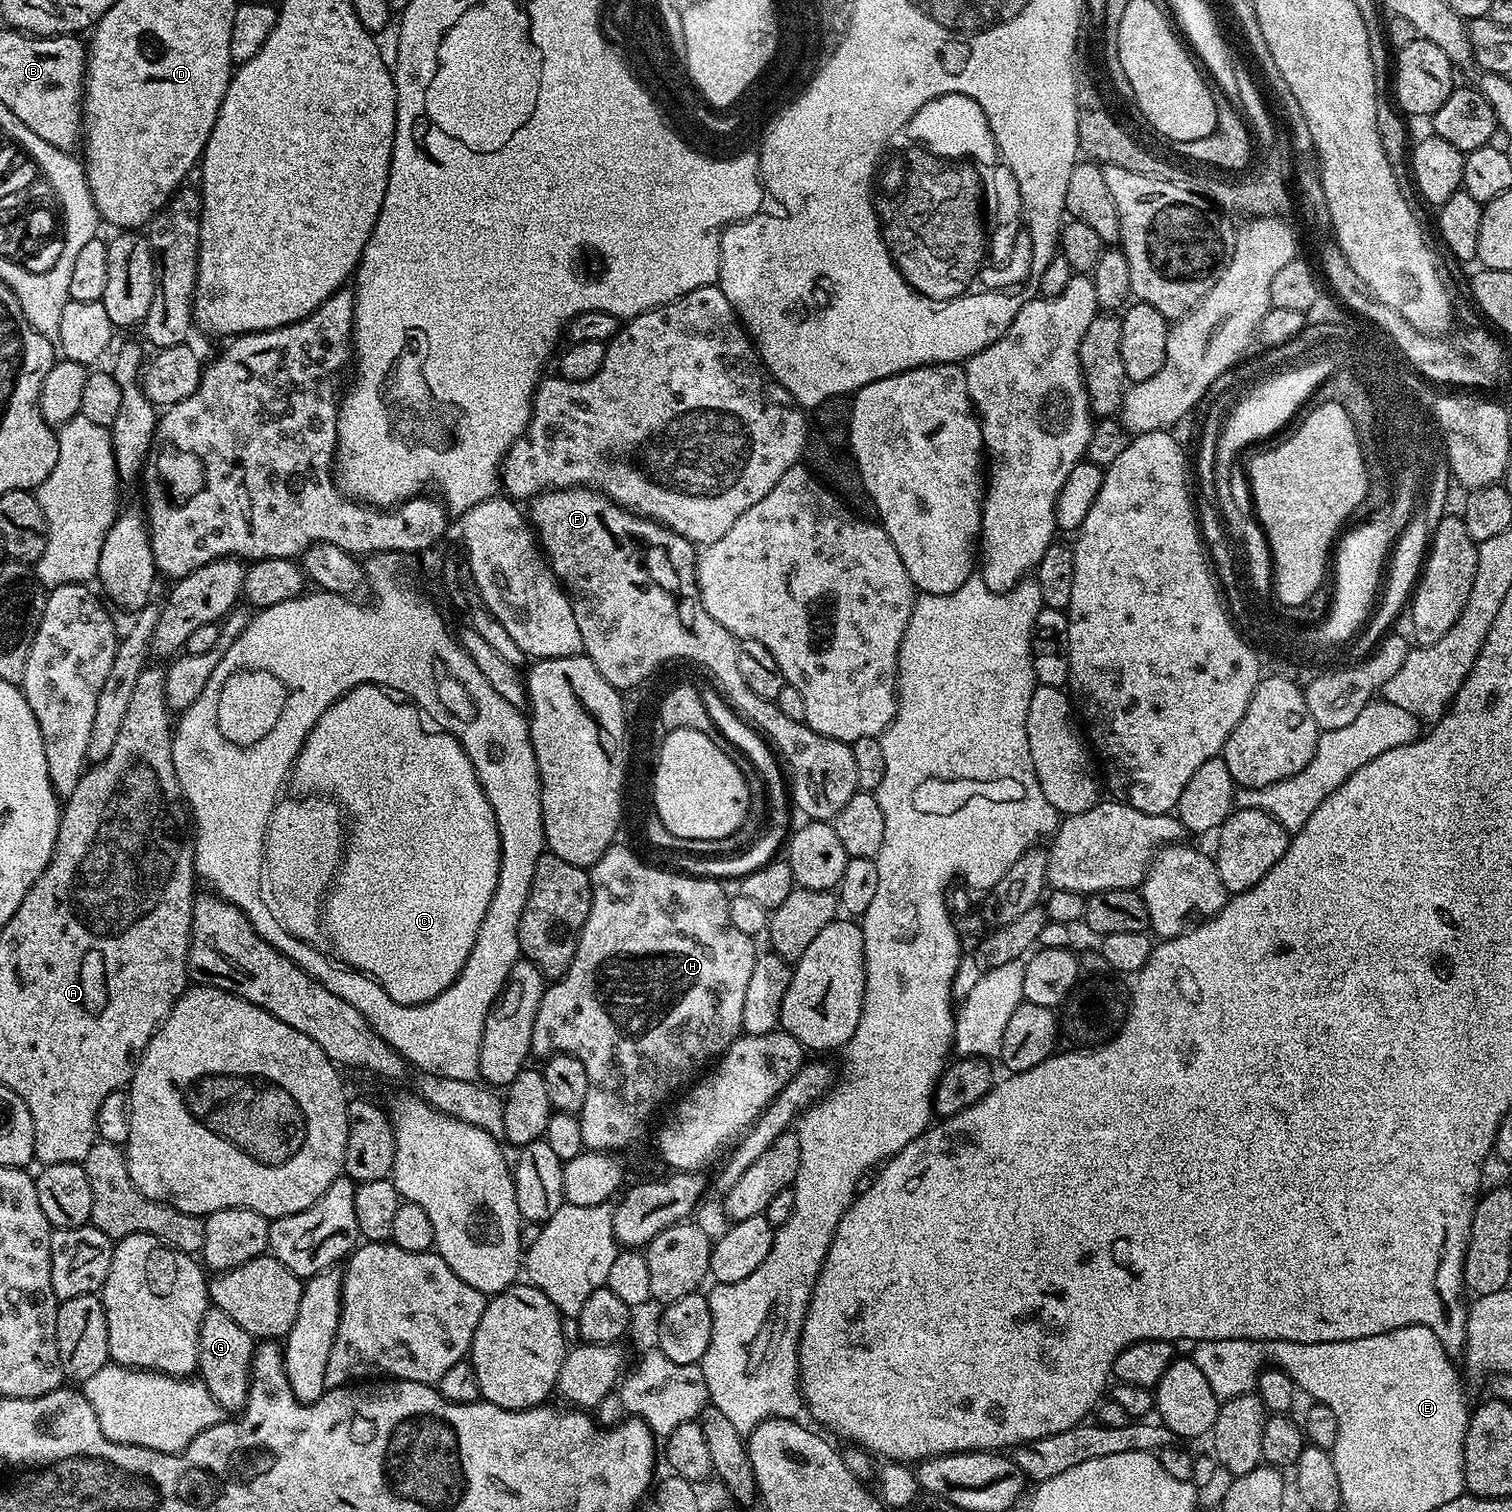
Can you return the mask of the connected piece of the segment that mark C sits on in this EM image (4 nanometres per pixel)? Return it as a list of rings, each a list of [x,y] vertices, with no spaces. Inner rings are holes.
[[[360,684],[358,687],[350,689],[350,691],[342,698],[338,698],[334,701],[326,710],[326,714],[322,714],[318,718],[318,722],[310,730],[310,734],[306,738],[302,750],[296,755],[296,762],[294,765],[294,780],[296,776],[297,782],[305,788],[303,790],[305,793],[327,794],[329,797],[335,798],[343,806],[343,809],[347,812],[350,820],[350,815],[352,815],[352,820],[356,823],[353,828],[351,825],[350,843],[347,845],[346,851],[343,853],[342,863],[326,893],[326,899],[322,904],[323,931],[326,933],[326,936],[328,932],[329,938],[332,939],[333,946],[336,947],[337,953],[335,952],[335,955],[339,957],[347,967],[354,968],[357,972],[364,972],[372,977],[372,979],[377,980],[382,986],[382,990],[386,990],[386,994],[390,994],[390,998],[394,998],[394,1002],[398,1002],[399,1004],[425,1004],[426,1002],[430,1002],[434,998],[438,998],[438,994],[445,992],[445,990],[456,981],[458,974],[464,969],[464,964],[468,960],[468,955],[474,946],[474,942],[478,938],[478,930],[482,926],[482,918],[486,918],[486,910],[490,906],[490,898],[494,898],[494,890],[498,886],[498,874],[500,873],[500,831],[496,825],[494,810],[490,806],[490,802],[482,790],[480,779],[476,777],[476,767],[470,762],[470,758],[465,754],[464,748],[458,743],[455,736],[443,730],[431,730],[432,732],[427,732],[427,730],[424,729],[423,723],[425,724],[425,721],[422,719],[421,713],[417,711],[411,703],[397,698],[391,691],[385,690],[375,684]],[[360,727],[364,732],[362,738],[354,738],[354,730]]]

